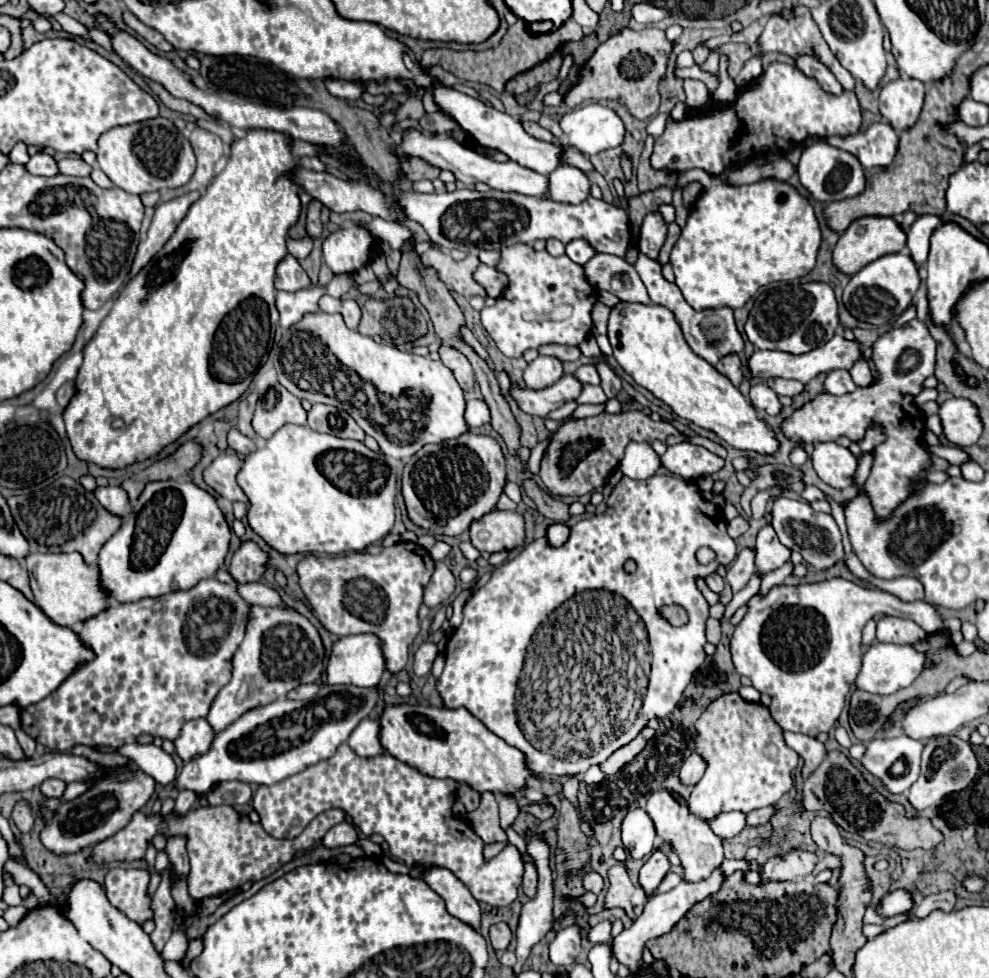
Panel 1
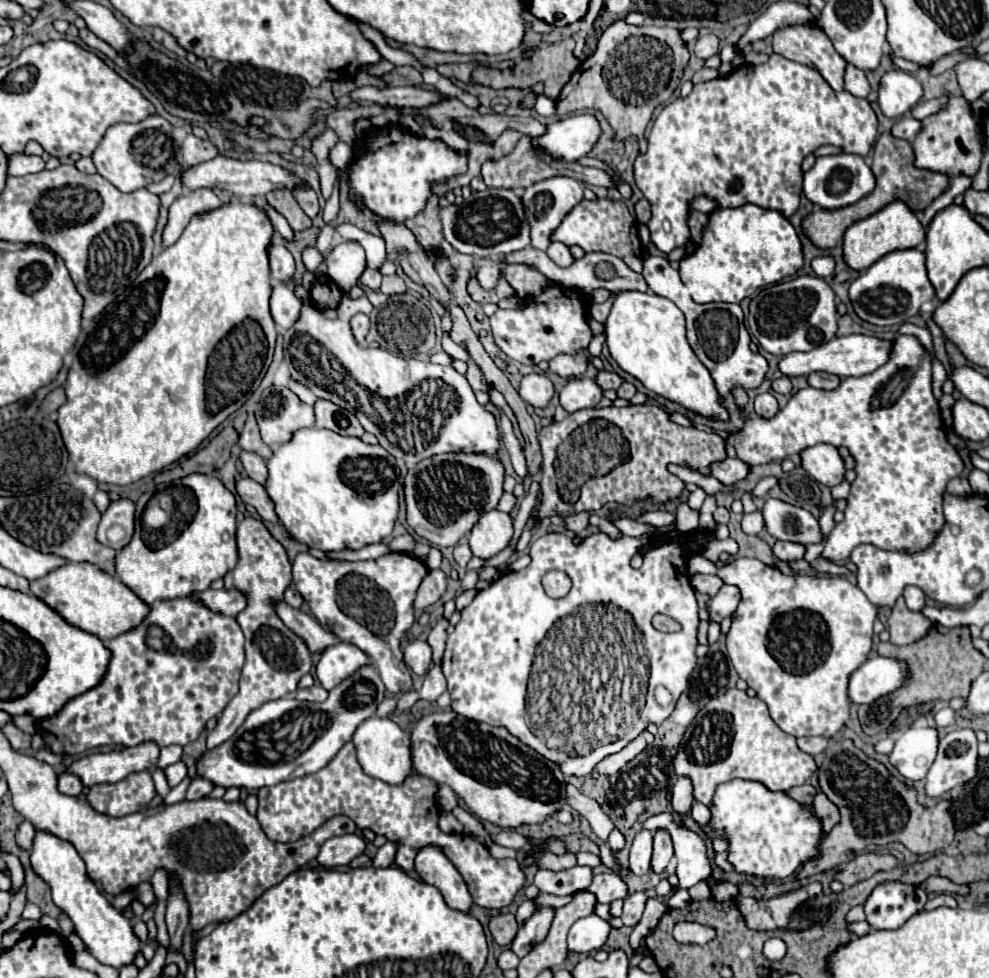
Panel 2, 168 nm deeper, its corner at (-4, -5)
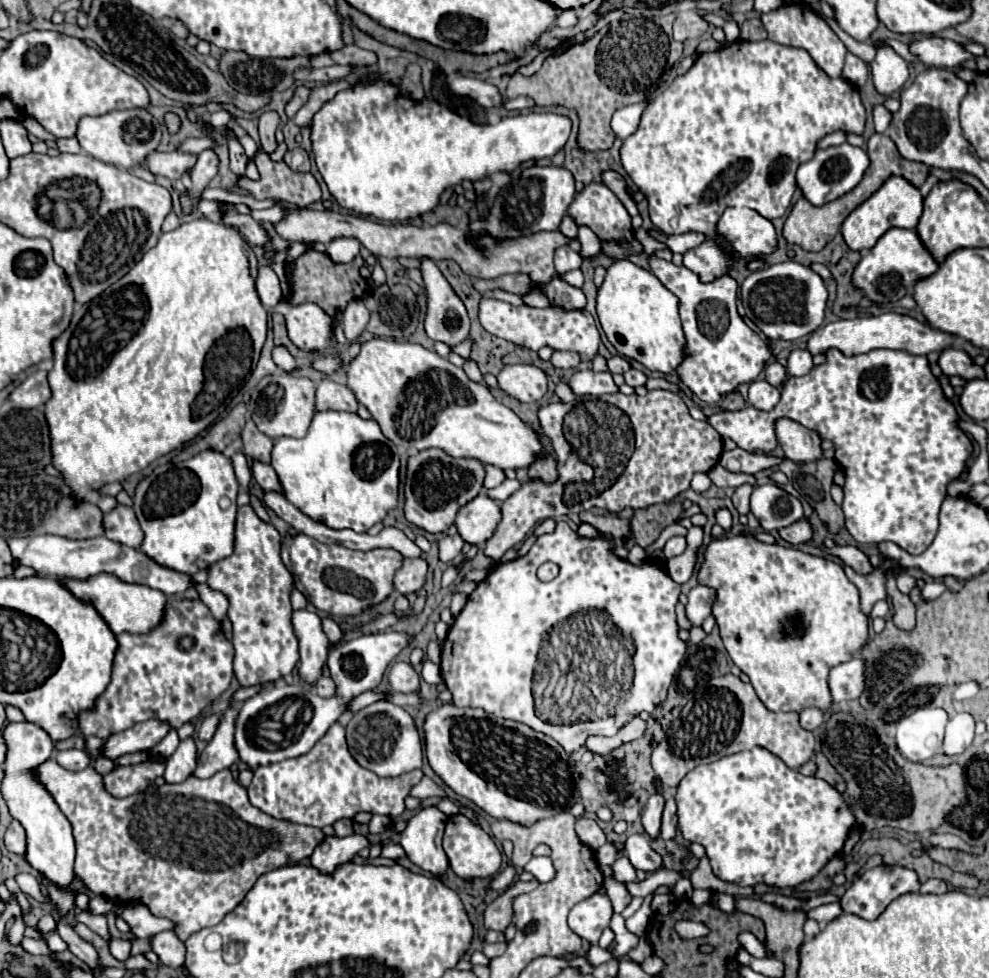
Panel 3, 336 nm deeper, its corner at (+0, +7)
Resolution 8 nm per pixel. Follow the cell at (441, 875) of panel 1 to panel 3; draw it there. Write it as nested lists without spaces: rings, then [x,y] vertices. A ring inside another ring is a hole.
[[[430,805],[420,807],[400,833],[400,845],[408,859],[432,875],[444,875],[448,869],[448,857],[442,849],[442,833],[446,815]]]

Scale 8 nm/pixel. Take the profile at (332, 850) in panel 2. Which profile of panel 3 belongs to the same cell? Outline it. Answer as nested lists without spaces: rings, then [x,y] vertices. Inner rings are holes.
[[[332,835],[332,837],[326,837],[326,841],[322,841],[322,845],[318,845],[318,849],[310,857],[310,863],[320,873],[330,875],[338,865],[350,863],[360,849],[371,845],[370,841],[362,835],[350,835],[344,839],[338,839]]]

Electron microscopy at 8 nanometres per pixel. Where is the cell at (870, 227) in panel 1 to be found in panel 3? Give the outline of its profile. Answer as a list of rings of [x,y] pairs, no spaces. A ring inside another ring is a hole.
[[[888,177],[884,185],[872,193],[862,205],[858,205],[842,223],[842,235],[848,243],[850,249],[854,251],[868,251],[876,245],[876,241],[892,227],[902,227],[902,229],[916,229],[918,219],[922,215],[922,195],[920,189],[914,187],[910,181],[904,177]]]

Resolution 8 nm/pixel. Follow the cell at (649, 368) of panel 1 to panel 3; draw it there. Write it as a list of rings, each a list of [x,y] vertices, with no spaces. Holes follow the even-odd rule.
[[[628,259],[614,261],[606,269],[604,283],[596,293],[596,311],[608,341],[626,359],[636,359],[652,371],[674,373],[678,353],[682,353],[682,325],[678,317],[678,297],[660,279]]]

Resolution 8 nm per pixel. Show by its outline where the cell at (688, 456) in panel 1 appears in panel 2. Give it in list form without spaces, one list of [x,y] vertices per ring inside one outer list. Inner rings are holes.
[[[724,459],[724,461],[714,461],[710,463],[710,473],[712,477],[716,477],[720,483],[724,485],[732,485],[740,479],[746,477],[748,473],[748,465],[740,459]]]

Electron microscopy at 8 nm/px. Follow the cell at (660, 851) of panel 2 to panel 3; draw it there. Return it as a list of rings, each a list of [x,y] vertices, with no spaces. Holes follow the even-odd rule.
[[[654,793],[646,807],[642,809],[642,827],[646,829],[646,833],[656,839],[658,837],[658,829],[660,829],[660,819],[662,819],[662,809],[664,809],[664,793]]]

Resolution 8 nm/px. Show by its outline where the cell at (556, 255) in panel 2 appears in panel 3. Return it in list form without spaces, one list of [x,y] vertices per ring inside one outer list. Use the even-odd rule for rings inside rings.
[[[558,247],[556,249],[556,257],[554,257],[554,265],[556,265],[556,273],[564,275],[566,271],[578,269],[582,263],[582,257],[578,253],[574,253],[570,247]]]

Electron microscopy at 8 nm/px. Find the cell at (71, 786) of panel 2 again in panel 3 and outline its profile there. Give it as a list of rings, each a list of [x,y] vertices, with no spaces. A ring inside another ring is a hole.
[[[66,749],[66,751],[58,751],[56,761],[60,767],[68,769],[68,771],[82,771],[90,765],[90,757],[84,751],[78,749]]]

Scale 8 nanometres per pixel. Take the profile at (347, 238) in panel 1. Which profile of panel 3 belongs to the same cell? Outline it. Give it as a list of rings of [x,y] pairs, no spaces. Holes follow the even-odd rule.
[[[340,237],[340,239],[334,239],[326,253],[336,261],[336,263],[348,263],[352,261],[360,251],[360,243],[356,239],[346,239],[346,237]]]

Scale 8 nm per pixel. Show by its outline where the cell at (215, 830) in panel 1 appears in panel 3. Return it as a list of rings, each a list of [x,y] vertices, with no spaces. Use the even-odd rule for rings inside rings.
[[[46,761],[38,767],[38,779],[46,785],[46,789],[50,791],[50,795],[56,799],[56,803],[60,805],[62,813],[68,817],[68,821],[72,823],[72,829],[74,829],[74,839],[76,839],[76,863],[74,863],[74,875],[76,879],[80,879],[84,883],[84,887],[96,895],[106,895],[106,899],[114,901],[116,905],[126,905],[126,903],[142,903],[150,909],[152,915],[156,917],[166,917],[174,923],[174,933],[178,935],[180,941],[186,941],[192,933],[204,929],[204,927],[212,927],[216,925],[218,921],[222,921],[222,917],[226,913],[230,913],[230,909],[234,909],[238,905],[238,901],[242,901],[242,897],[252,889],[254,881],[268,873],[268,871],[274,871],[278,867],[284,867],[288,863],[300,863],[302,859],[308,859],[312,855],[312,851],[316,849],[318,843],[324,841],[324,831],[318,829],[318,827],[310,827],[310,825],[298,825],[298,823],[292,823],[292,821],[284,821],[284,819],[274,819],[272,815],[266,815],[264,811],[260,811],[258,807],[254,807],[246,795],[246,789],[232,777],[230,769],[224,769],[224,771],[218,771],[216,775],[208,777],[208,779],[198,779],[198,777],[188,777],[184,783],[178,783],[178,785],[162,785],[162,787],[152,787],[152,793],[150,791],[142,791],[142,793],[136,793],[136,795],[130,795],[126,799],[116,799],[112,797],[106,789],[104,789],[104,783],[102,783],[102,775],[96,773],[94,767],[86,767],[78,773],[74,771],[66,771],[62,769],[56,761]],[[142,803],[142,829],[138,829],[138,807]]]

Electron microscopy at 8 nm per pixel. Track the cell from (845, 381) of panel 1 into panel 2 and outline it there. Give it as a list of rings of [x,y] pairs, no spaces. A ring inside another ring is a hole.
[[[812,373],[812,375],[808,377],[808,383],[810,383],[810,387],[832,391],[832,389],[838,389],[840,377],[834,377],[834,375],[830,375],[830,373]]]

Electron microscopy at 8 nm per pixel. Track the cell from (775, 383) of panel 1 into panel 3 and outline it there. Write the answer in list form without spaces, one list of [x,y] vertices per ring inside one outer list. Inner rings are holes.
[[[772,361],[772,363],[768,363],[768,367],[766,367],[766,381],[770,383],[770,385],[774,385],[774,387],[780,387],[782,383],[784,383],[784,379],[786,379],[786,369],[784,369],[784,365],[780,365],[778,361]]]

